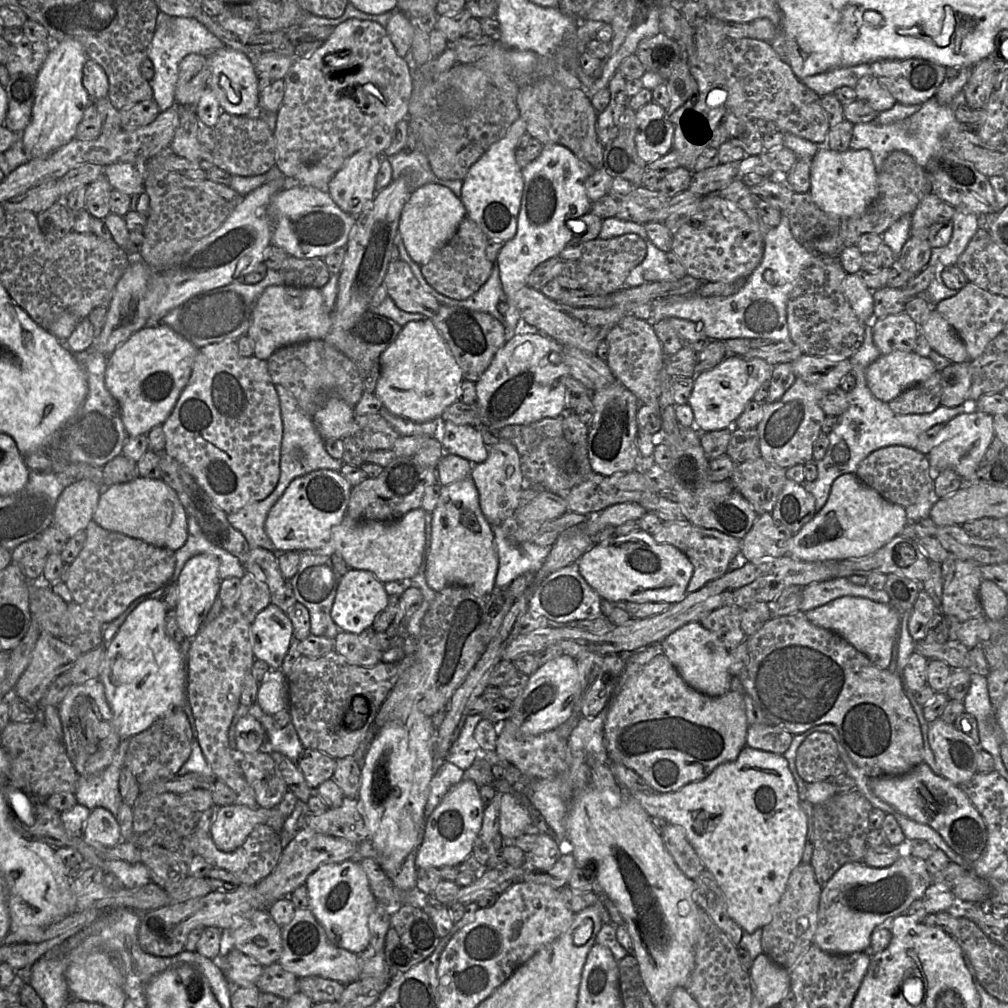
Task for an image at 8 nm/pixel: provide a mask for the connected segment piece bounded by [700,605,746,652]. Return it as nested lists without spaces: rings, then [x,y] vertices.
[[[738,606],[718,608],[710,612],[700,623],[707,630],[715,633],[729,652],[733,651],[746,637],[741,629]]]

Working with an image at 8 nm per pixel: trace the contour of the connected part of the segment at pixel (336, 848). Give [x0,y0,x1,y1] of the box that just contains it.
[255,828,357,904]

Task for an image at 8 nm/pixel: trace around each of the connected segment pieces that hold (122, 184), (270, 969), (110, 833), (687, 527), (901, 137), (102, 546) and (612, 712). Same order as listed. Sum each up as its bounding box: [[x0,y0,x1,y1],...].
[[104,163,145,196],[256,962,299,999],[82,807,121,848],[651,520,741,592],[849,90,977,173],[65,520,175,625],[604,654,747,793]]

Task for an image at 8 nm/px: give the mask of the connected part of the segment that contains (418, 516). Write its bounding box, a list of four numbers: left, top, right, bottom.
[313,508,426,583]

